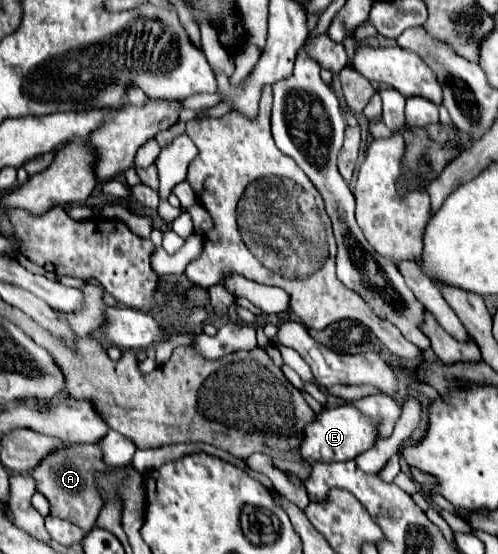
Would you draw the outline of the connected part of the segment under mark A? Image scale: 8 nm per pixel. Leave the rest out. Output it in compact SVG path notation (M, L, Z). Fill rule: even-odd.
M77 444L47 456L31 472L31 476L37 482L37 492L41 492L51 504L51 514L57 518L65 518L87 532L93 528L99 516L99 510L103 506L103 500L97 492L97 484L93 478L93 468L99 468L95 458L101 458L101 452L95 444Z

